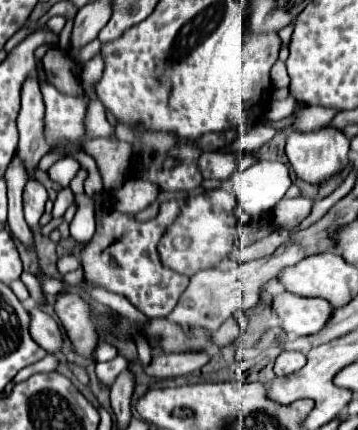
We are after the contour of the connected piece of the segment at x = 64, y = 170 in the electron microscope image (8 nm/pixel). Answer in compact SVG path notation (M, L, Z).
M61 158L61 160L55 162L55 168L51 168L51 174L55 174L55 176L49 176L49 178L53 178L53 182L57 182L59 186L65 188L65 186L69 186L71 178L77 174L79 168L81 166L79 166L77 160L73 160L73 158Z

